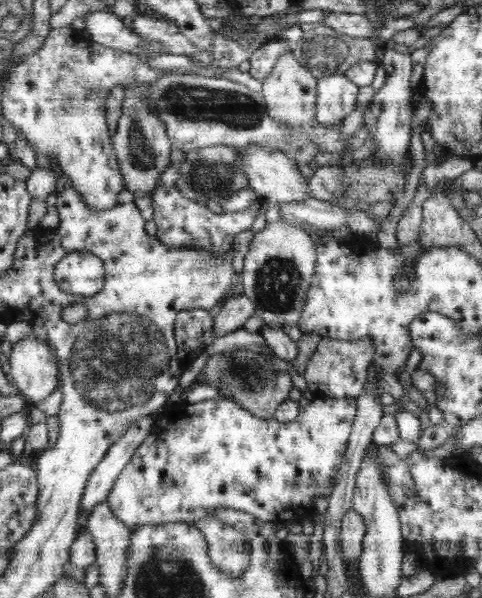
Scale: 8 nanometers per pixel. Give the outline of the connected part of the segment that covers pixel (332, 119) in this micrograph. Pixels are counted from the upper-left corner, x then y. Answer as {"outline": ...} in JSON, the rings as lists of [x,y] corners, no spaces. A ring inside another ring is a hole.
{"outline":[[[345,75],[318,79],[316,119],[320,125],[342,123],[357,106],[359,86]]]}

